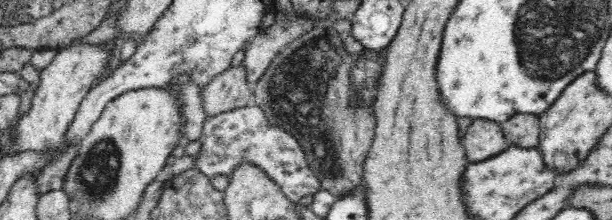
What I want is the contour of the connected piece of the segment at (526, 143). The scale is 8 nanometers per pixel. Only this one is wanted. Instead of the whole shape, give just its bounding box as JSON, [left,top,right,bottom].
[500,113,540,147]

